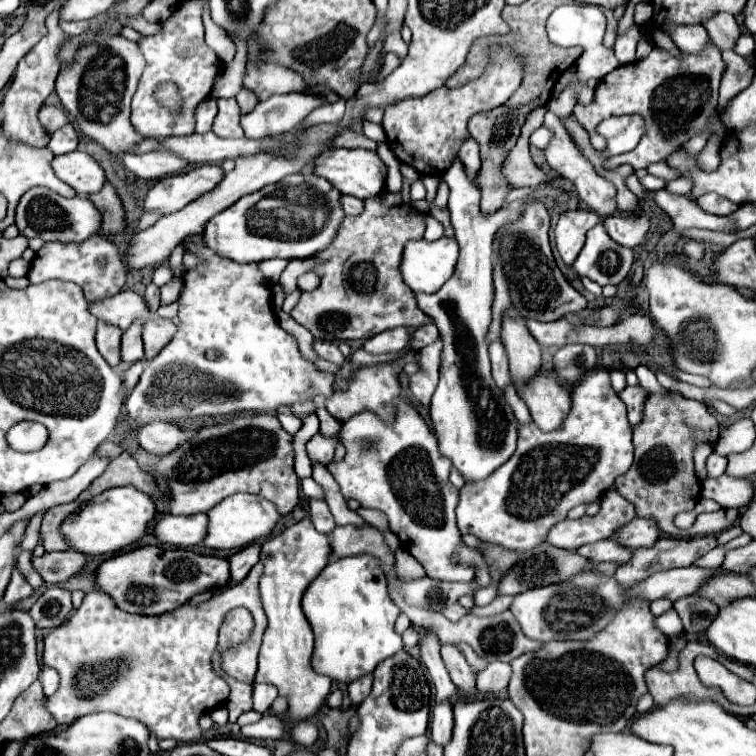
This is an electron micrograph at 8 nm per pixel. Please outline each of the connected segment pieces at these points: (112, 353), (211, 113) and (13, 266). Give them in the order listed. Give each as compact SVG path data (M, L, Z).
M98 321L98 333L96 333L98 351L102 353L106 363L110 363L110 367L120 365L120 339L122 339L120 327Z
M206 98L196 109L196 133L206 133L211 131L214 118L217 114L217 100L214 98Z
M16 259L16 261L12 261L12 263L8 265L8 275L10 275L10 277L26 277L28 269L30 269L30 263L28 263L28 261Z

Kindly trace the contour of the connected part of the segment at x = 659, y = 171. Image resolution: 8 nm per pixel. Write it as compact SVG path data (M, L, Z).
M666 162L653 163L647 168L650 175L660 177L666 181L676 179L680 176L679 172L671 168Z

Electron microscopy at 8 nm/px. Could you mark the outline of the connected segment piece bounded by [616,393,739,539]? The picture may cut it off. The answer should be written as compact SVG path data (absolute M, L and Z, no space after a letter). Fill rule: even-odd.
M678 393L650 395L646 399L644 421L634 429L634 463L626 475L616 479L616 489L636 505L638 517L654 517L660 531L670 537L700 537L716 535L732 527L739 517L736 509L720 509L715 514L698 516L690 531L680 531L674 525L674 517L680 511L688 511L700 497L700 479L694 471L692 451L698 439L714 443L718 437L718 421L700 401L686 399Z

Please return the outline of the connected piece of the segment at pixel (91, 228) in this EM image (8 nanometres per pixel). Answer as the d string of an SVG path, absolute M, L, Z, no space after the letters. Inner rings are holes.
M34 187L26 191L16 209L16 227L20 229L20 235L28 239L40 237L42 241L82 243L92 235L96 235L100 231L100 225L102 225L102 215L88 197L76 195L72 199L66 199L46 187Z

